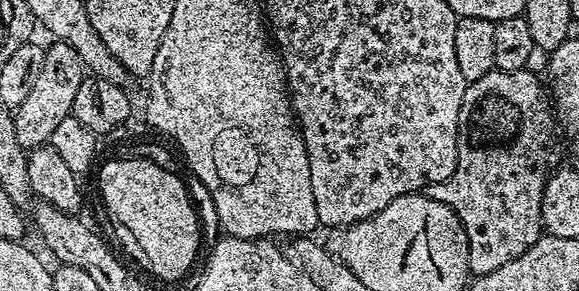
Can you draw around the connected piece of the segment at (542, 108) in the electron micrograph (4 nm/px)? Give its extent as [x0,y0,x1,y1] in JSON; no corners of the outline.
[423,68,558,275]

